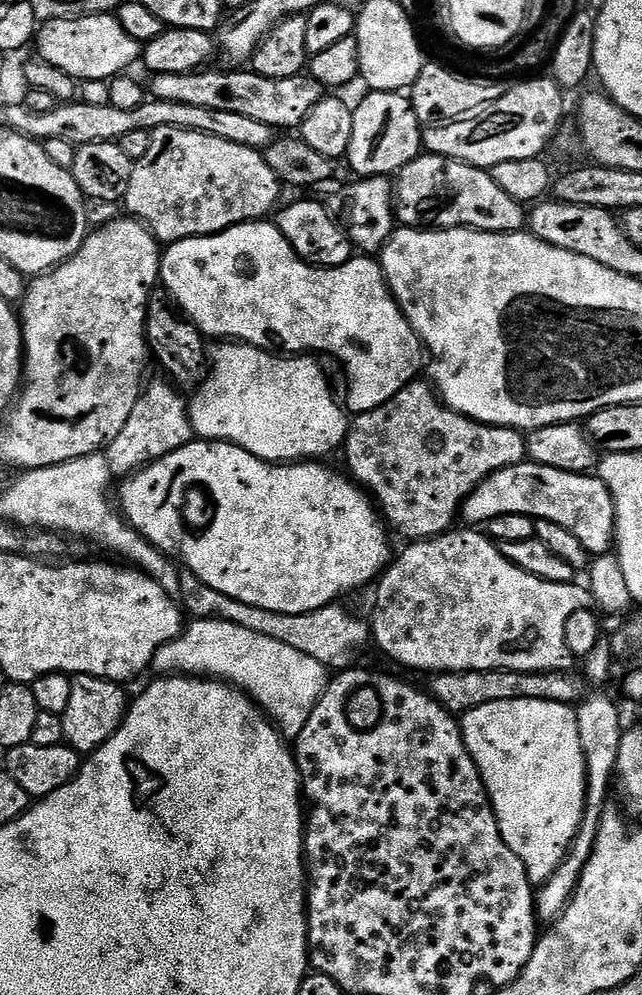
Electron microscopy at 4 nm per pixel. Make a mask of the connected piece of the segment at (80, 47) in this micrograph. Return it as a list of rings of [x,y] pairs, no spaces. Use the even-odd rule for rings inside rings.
[[[80,14],[75,18],[67,16],[57,20],[45,20],[39,25],[34,37],[35,55],[41,60],[50,62],[50,66],[58,66],[58,70],[66,70],[78,82],[85,80],[111,81],[113,76],[127,73],[132,63],[139,61],[142,56],[142,45],[126,30],[122,30],[122,22],[112,14]]]

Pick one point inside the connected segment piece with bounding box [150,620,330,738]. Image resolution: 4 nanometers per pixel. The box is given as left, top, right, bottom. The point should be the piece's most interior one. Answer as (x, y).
(285, 684)

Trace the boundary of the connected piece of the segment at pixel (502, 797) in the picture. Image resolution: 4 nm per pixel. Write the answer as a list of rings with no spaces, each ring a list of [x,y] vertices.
[[[515,700],[490,702],[463,713],[462,731],[468,753],[480,771],[488,791],[502,838],[526,866],[533,885],[539,886],[558,870],[569,846],[574,842],[584,813],[586,798],[586,766],[582,742],[578,738],[578,718],[575,707],[558,702]]]

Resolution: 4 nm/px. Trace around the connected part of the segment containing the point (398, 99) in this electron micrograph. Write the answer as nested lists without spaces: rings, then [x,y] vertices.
[[[369,91],[367,95],[360,105],[352,108],[354,130],[350,134],[346,164],[357,177],[388,178],[421,155],[422,125],[414,114],[411,99],[404,92]]]

